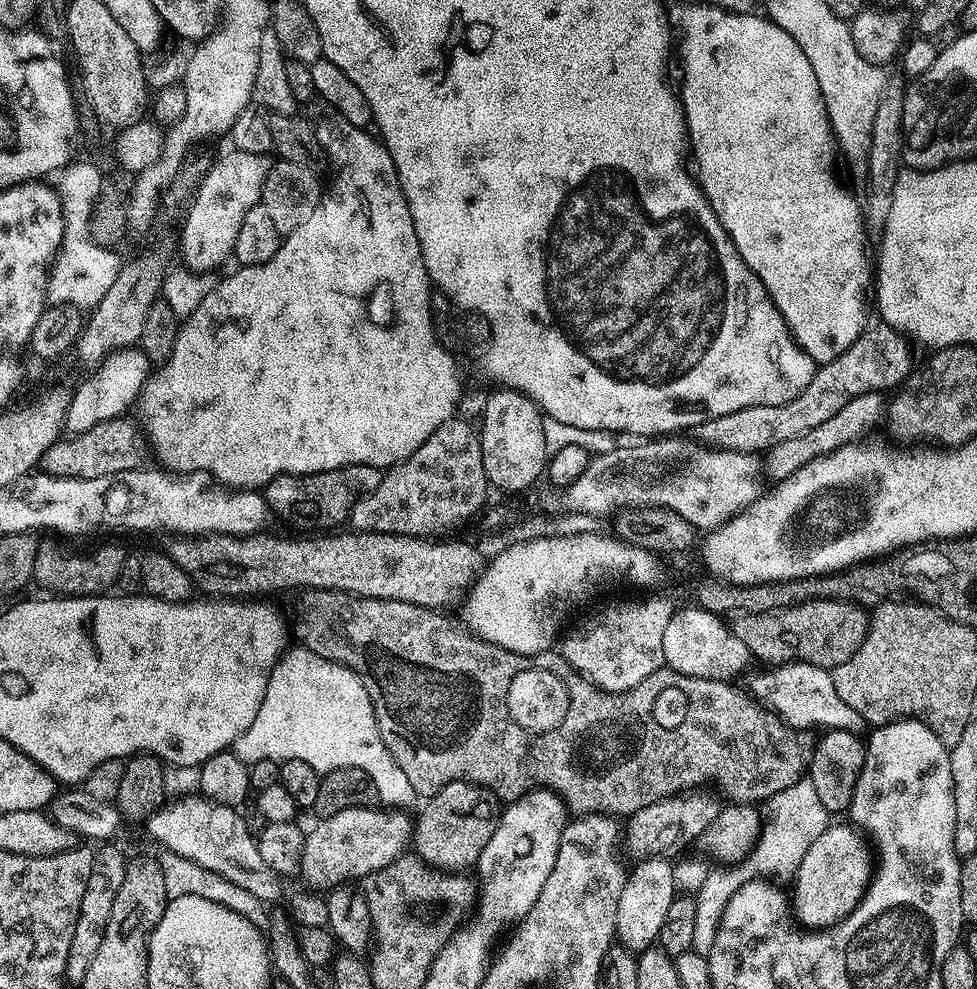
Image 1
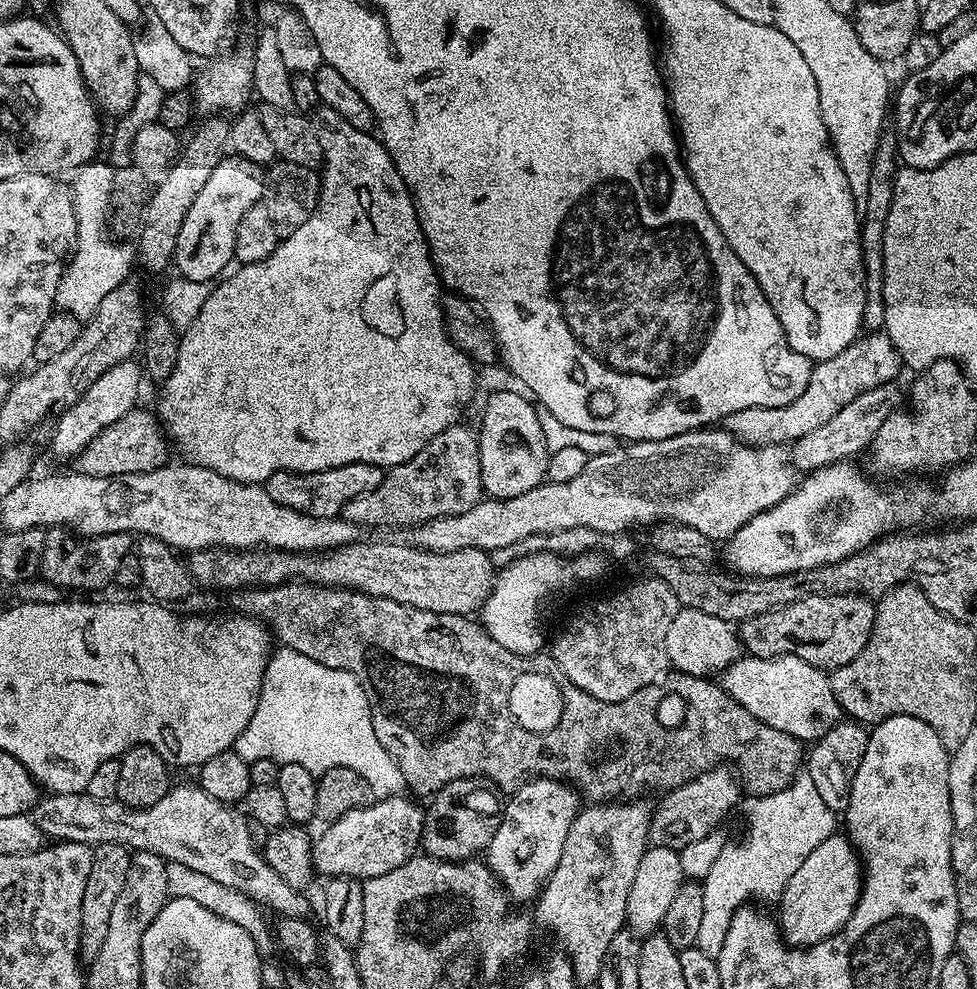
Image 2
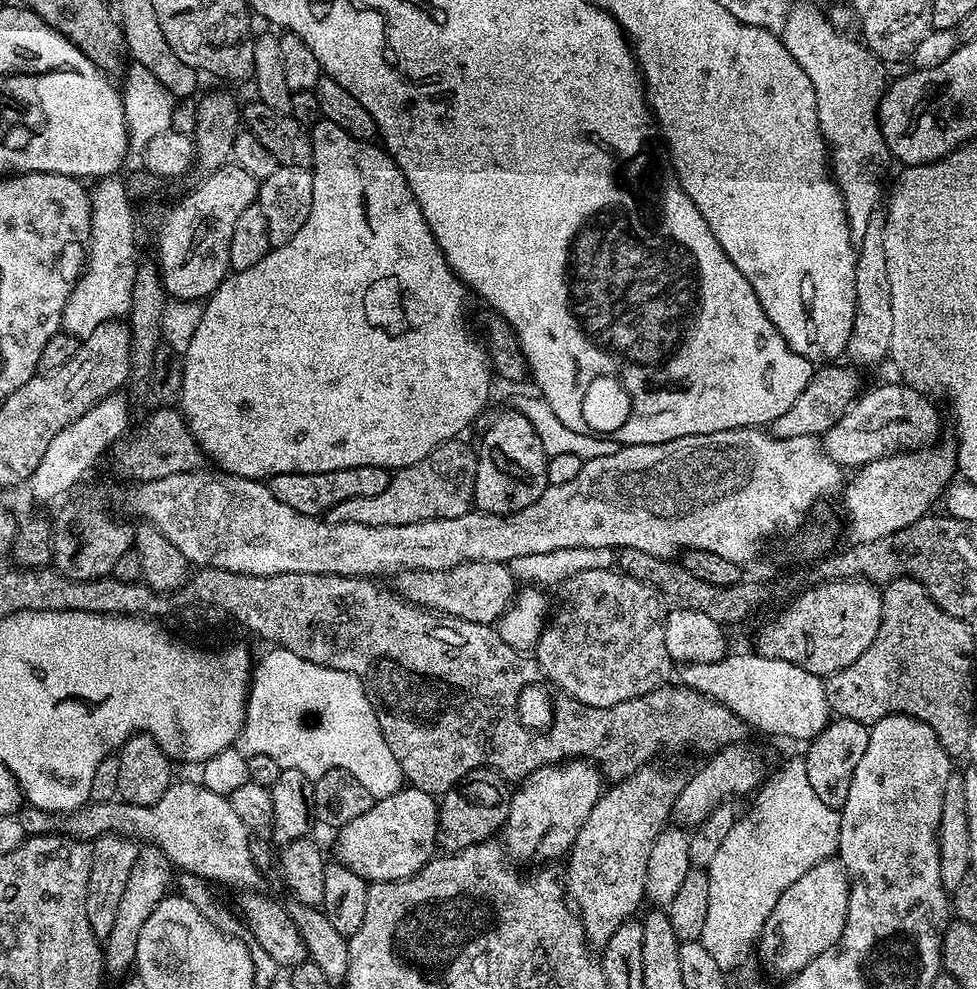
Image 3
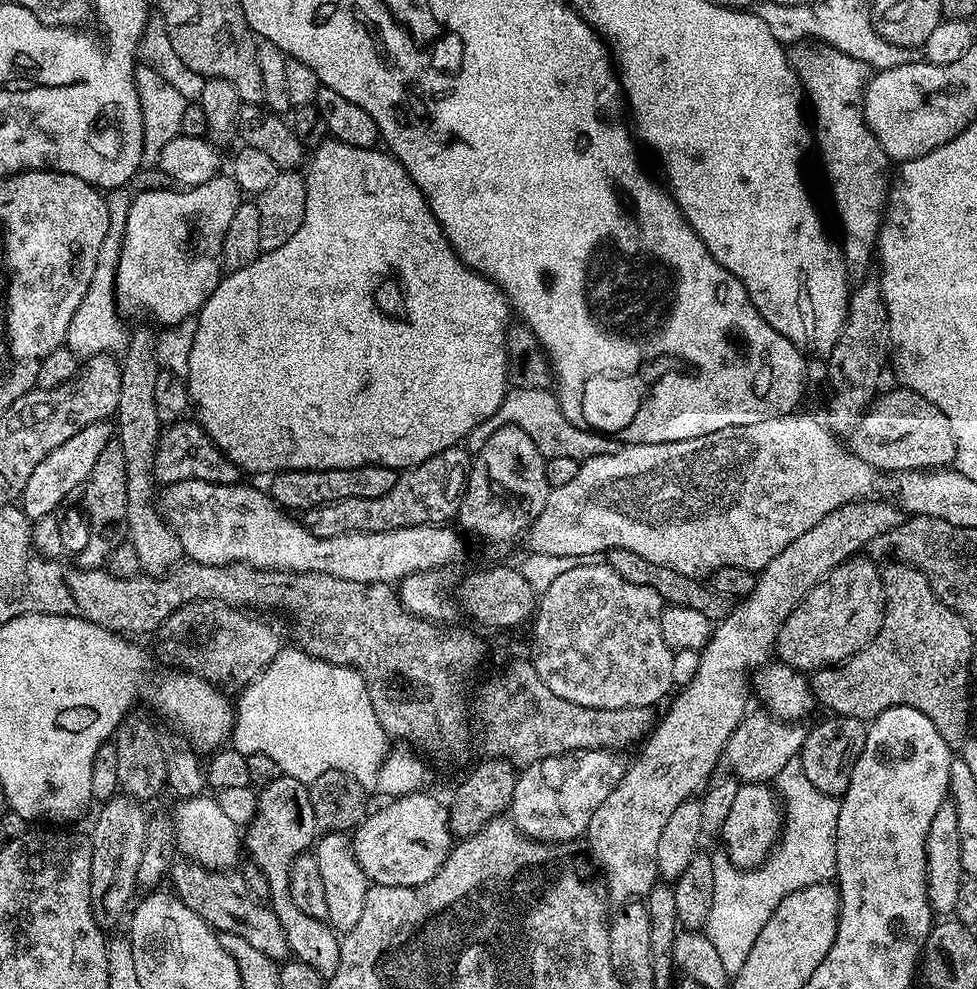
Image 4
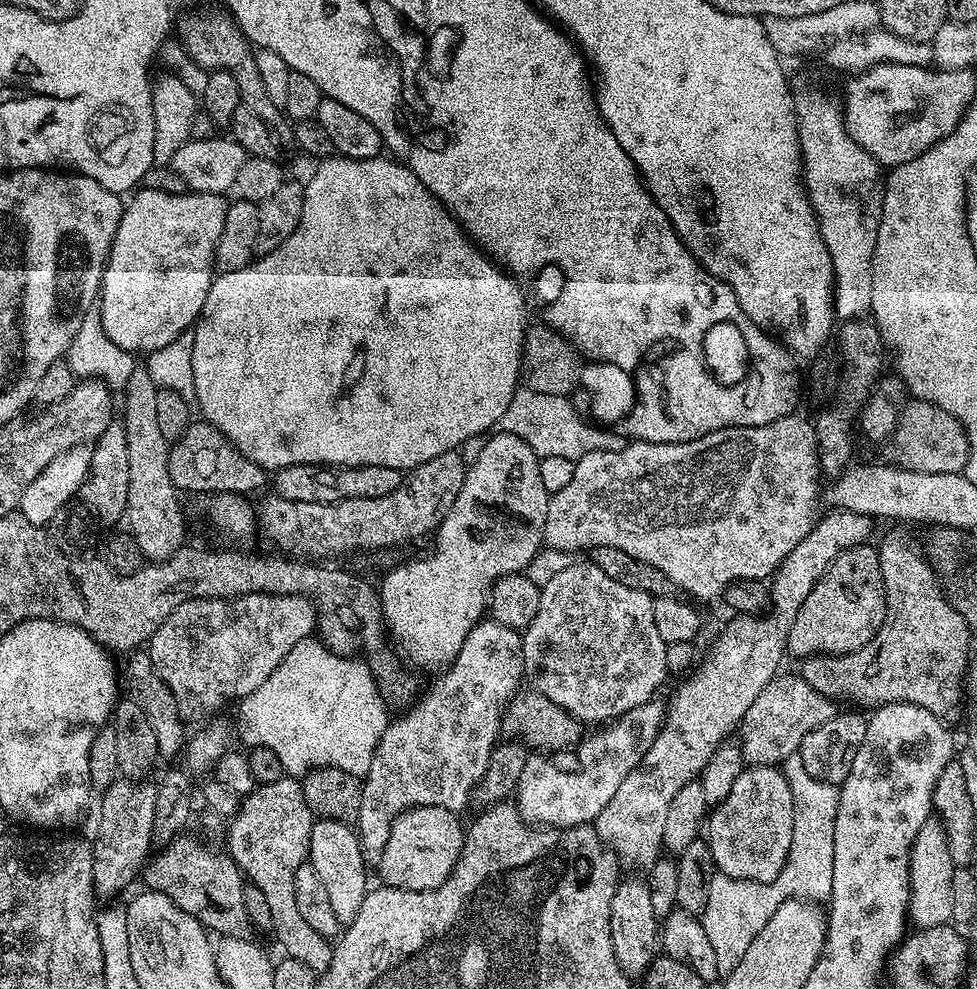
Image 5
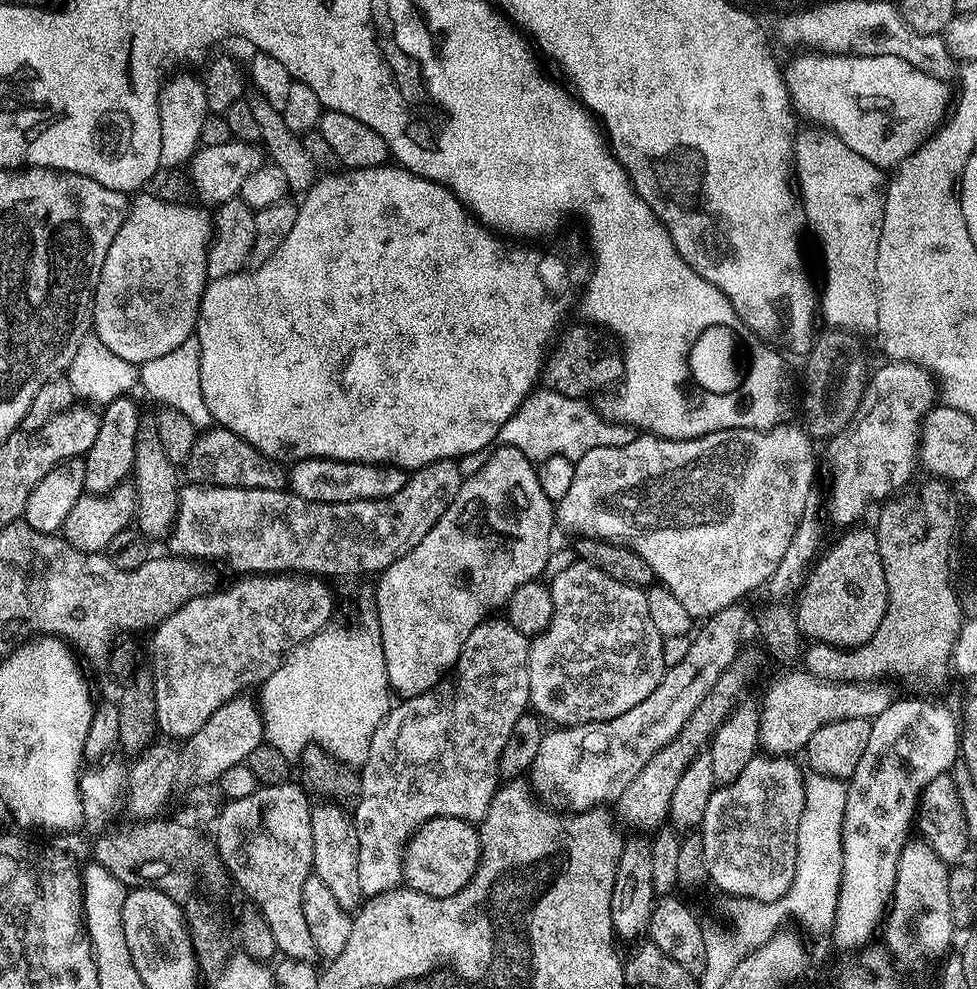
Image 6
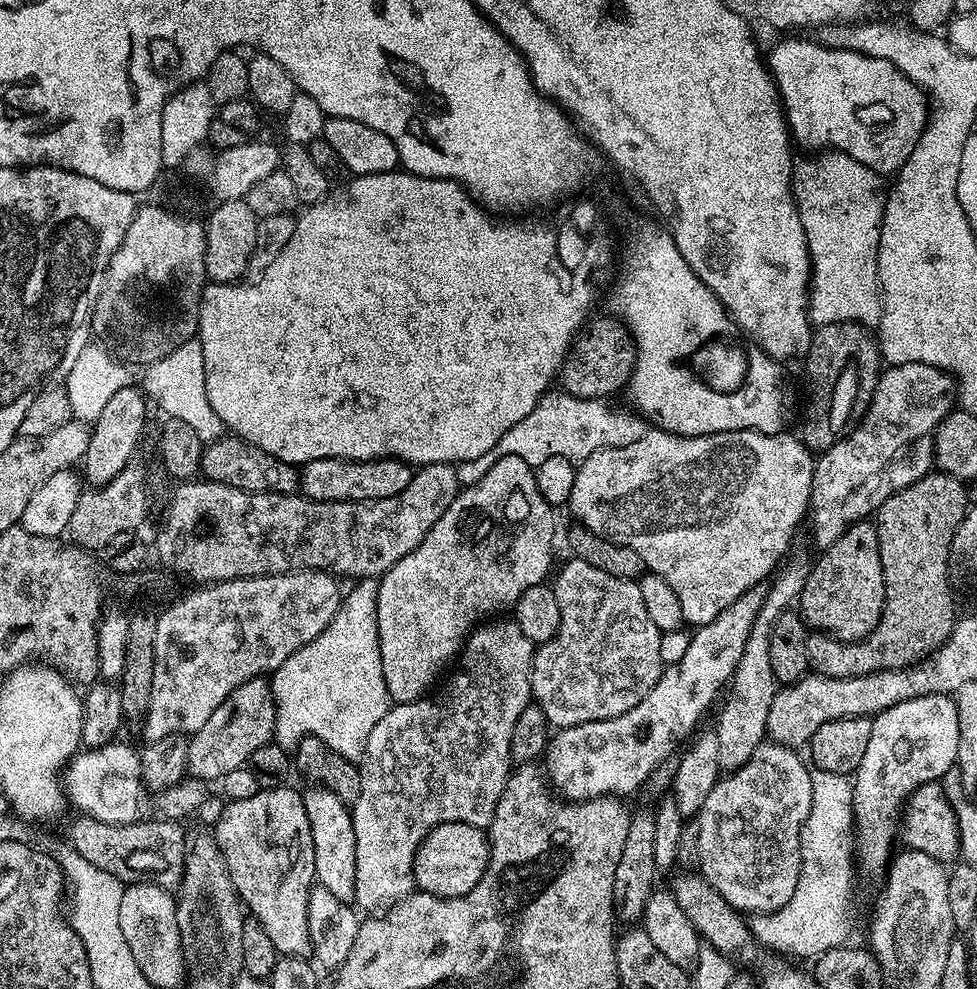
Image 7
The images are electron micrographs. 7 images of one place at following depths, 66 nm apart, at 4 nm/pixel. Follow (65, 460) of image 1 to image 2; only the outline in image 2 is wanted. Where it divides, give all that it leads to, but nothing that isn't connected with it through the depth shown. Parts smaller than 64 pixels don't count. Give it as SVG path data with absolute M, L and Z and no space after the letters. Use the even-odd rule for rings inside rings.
M136 406L120 421L106 426L100 434L89 442L78 455L78 471L90 478L114 478L122 474L153 472L169 463L170 441L162 431L162 425L155 411L143 412Z

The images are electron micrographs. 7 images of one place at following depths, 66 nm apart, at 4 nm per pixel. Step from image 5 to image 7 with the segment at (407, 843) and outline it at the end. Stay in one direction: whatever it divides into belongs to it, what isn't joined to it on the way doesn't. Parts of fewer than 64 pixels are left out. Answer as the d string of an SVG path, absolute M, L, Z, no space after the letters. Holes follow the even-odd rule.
M446 822L438 825L420 843L420 848L416 851L416 861L412 863L415 887L430 896L441 896L443 900L470 894L470 890L478 886L488 865L488 846L485 829L462 822Z

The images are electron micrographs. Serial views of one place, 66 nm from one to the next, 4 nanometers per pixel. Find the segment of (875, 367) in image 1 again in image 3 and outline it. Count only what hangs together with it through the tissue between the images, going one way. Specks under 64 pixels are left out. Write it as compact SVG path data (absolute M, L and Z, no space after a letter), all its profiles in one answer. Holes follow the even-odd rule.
M832 362L827 366L820 366L813 371L810 382L806 382L806 390L802 390L802 394L798 394L798 399L794 401L794 406L790 406L790 410L786 410L786 414L782 414L779 418L774 418L774 422L770 425L770 431L773 436L782 438L802 438L803 436L823 437L826 430L830 430L830 426L834 426L834 422L838 422L838 418L842 418L842 414L852 405L852 401L860 395L862 385L860 385L860 376L855 367L849 366L844 362Z

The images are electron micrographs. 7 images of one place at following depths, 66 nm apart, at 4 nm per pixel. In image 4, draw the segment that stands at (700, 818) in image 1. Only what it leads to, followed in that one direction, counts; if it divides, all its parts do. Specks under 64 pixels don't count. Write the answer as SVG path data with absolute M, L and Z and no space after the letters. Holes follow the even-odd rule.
M749 711L736 728L736 733L726 742L722 757L723 763L725 765L728 763L736 771L734 776L737 781L775 781L782 766L786 766L786 762L790 762L790 758L799 756L800 747L804 744L805 731L803 723L780 719L770 711Z

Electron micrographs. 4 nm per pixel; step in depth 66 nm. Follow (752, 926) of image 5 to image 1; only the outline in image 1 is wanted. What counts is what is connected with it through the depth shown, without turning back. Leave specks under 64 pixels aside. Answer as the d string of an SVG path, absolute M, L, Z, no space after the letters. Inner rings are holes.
M807 778L794 782L794 786L786 786L786 790L772 797L770 806L772 806L772 817L769 820L767 817L763 823L760 839L756 841L752 853L735 866L709 871L706 882L702 882L702 890L694 893L696 909L694 910L693 952L703 956L708 955L716 941L716 930L720 925L724 908L728 905L730 897L740 889L741 884L761 874L768 874L764 872L795 873L806 850L810 850L811 844L818 839L818 834L822 834L822 830L826 830L830 823L830 814L826 806L822 806L812 781Z

